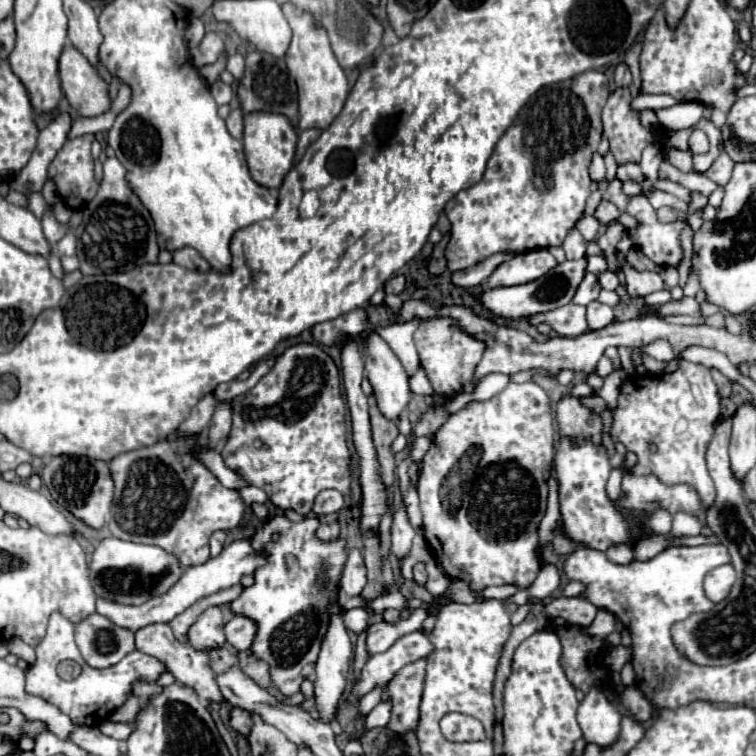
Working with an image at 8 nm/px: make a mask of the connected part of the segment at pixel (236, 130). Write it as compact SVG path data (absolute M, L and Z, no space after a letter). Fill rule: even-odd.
M234 109L230 111L228 119L226 119L226 129L228 133L234 137L234 139L242 139L242 111L240 109Z

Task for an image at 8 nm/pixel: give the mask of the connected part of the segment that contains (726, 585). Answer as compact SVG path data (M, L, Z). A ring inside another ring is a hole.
M720 565L716 569L712 569L706 579L704 579L704 591L706 595L714 601L720 603L722 599L728 597L732 585L736 581L736 571L732 565Z

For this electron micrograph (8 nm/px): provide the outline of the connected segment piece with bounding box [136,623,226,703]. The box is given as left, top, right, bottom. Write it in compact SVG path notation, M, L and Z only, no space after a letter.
M154 623L152 627L144 627L140 631L136 631L136 649L146 653L146 655L152 655L156 657L158 661L162 661L166 665L166 669L176 677L176 681L192 687L200 699L206 699L206 701L214 701L214 703L222 703L226 701L220 687L218 687L218 677L214 673L214 669L210 667L210 657L206 653L198 653L198 651L192 651L192 647L180 643L170 625L166 623Z

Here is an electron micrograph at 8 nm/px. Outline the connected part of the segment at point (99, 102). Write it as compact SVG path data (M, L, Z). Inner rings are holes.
M66 45L64 49L66 51L60 57L60 81L62 81L62 91L64 91L66 99L82 117L98 117L98 115L106 113L112 107L108 83L80 51L76 51L72 45Z

